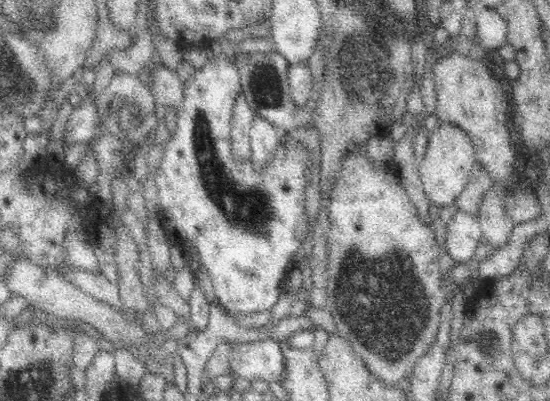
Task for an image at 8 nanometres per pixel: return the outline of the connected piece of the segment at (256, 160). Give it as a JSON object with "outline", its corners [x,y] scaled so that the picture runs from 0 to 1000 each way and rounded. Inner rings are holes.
{"outline":[[[475,289],[462,292],[455,329],[456,401],[473,424],[480,404],[495,394],[495,379],[505,364],[504,324],[493,304]]]}

